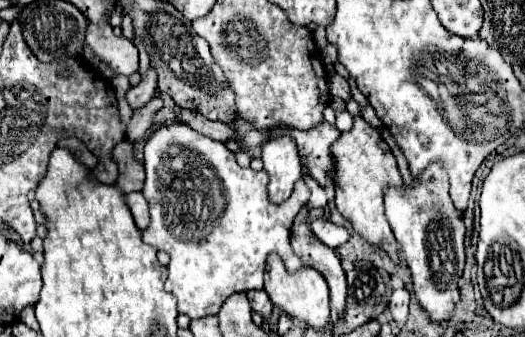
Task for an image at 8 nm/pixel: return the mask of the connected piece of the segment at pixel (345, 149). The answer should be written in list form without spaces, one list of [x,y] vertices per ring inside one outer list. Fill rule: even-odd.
[[[360,115],[354,117],[354,125],[348,133],[342,133],[336,143],[330,147],[334,169],[336,169],[336,207],[338,211],[352,221],[354,229],[372,245],[384,249],[392,261],[400,263],[398,243],[384,215],[384,187],[402,185],[402,177],[398,173],[396,159],[390,147],[382,141],[380,133],[372,129]]]

